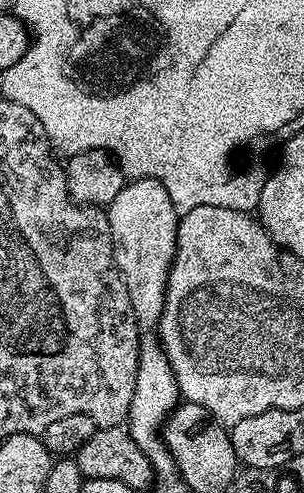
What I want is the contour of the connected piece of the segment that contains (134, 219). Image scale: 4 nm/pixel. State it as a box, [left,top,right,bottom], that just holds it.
[106,177,180,330]

